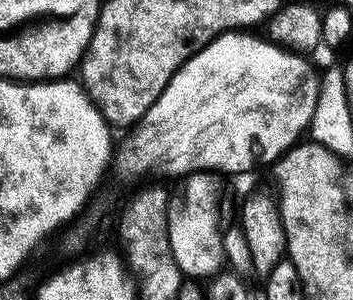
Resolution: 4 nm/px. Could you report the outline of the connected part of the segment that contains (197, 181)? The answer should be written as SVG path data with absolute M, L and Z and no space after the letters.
M207 172L186 175L183 194L172 193L167 207L167 232L175 262L184 275L195 280L210 279L225 262L219 226L219 194L211 178L214 177Z

